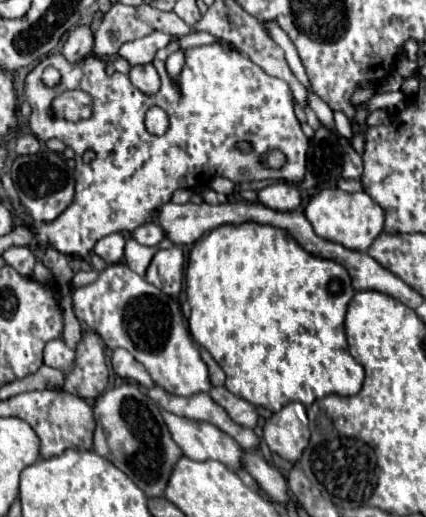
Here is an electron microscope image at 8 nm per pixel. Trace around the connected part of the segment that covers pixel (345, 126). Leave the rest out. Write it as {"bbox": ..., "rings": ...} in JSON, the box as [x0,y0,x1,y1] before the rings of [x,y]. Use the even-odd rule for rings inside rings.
{"bbox":[335,110,353,140],"rings":[[[341,110],[335,112],[335,124],[337,124],[339,134],[343,134],[347,140],[353,140],[353,128],[351,128],[351,122],[349,122],[349,118],[347,118]]]}

